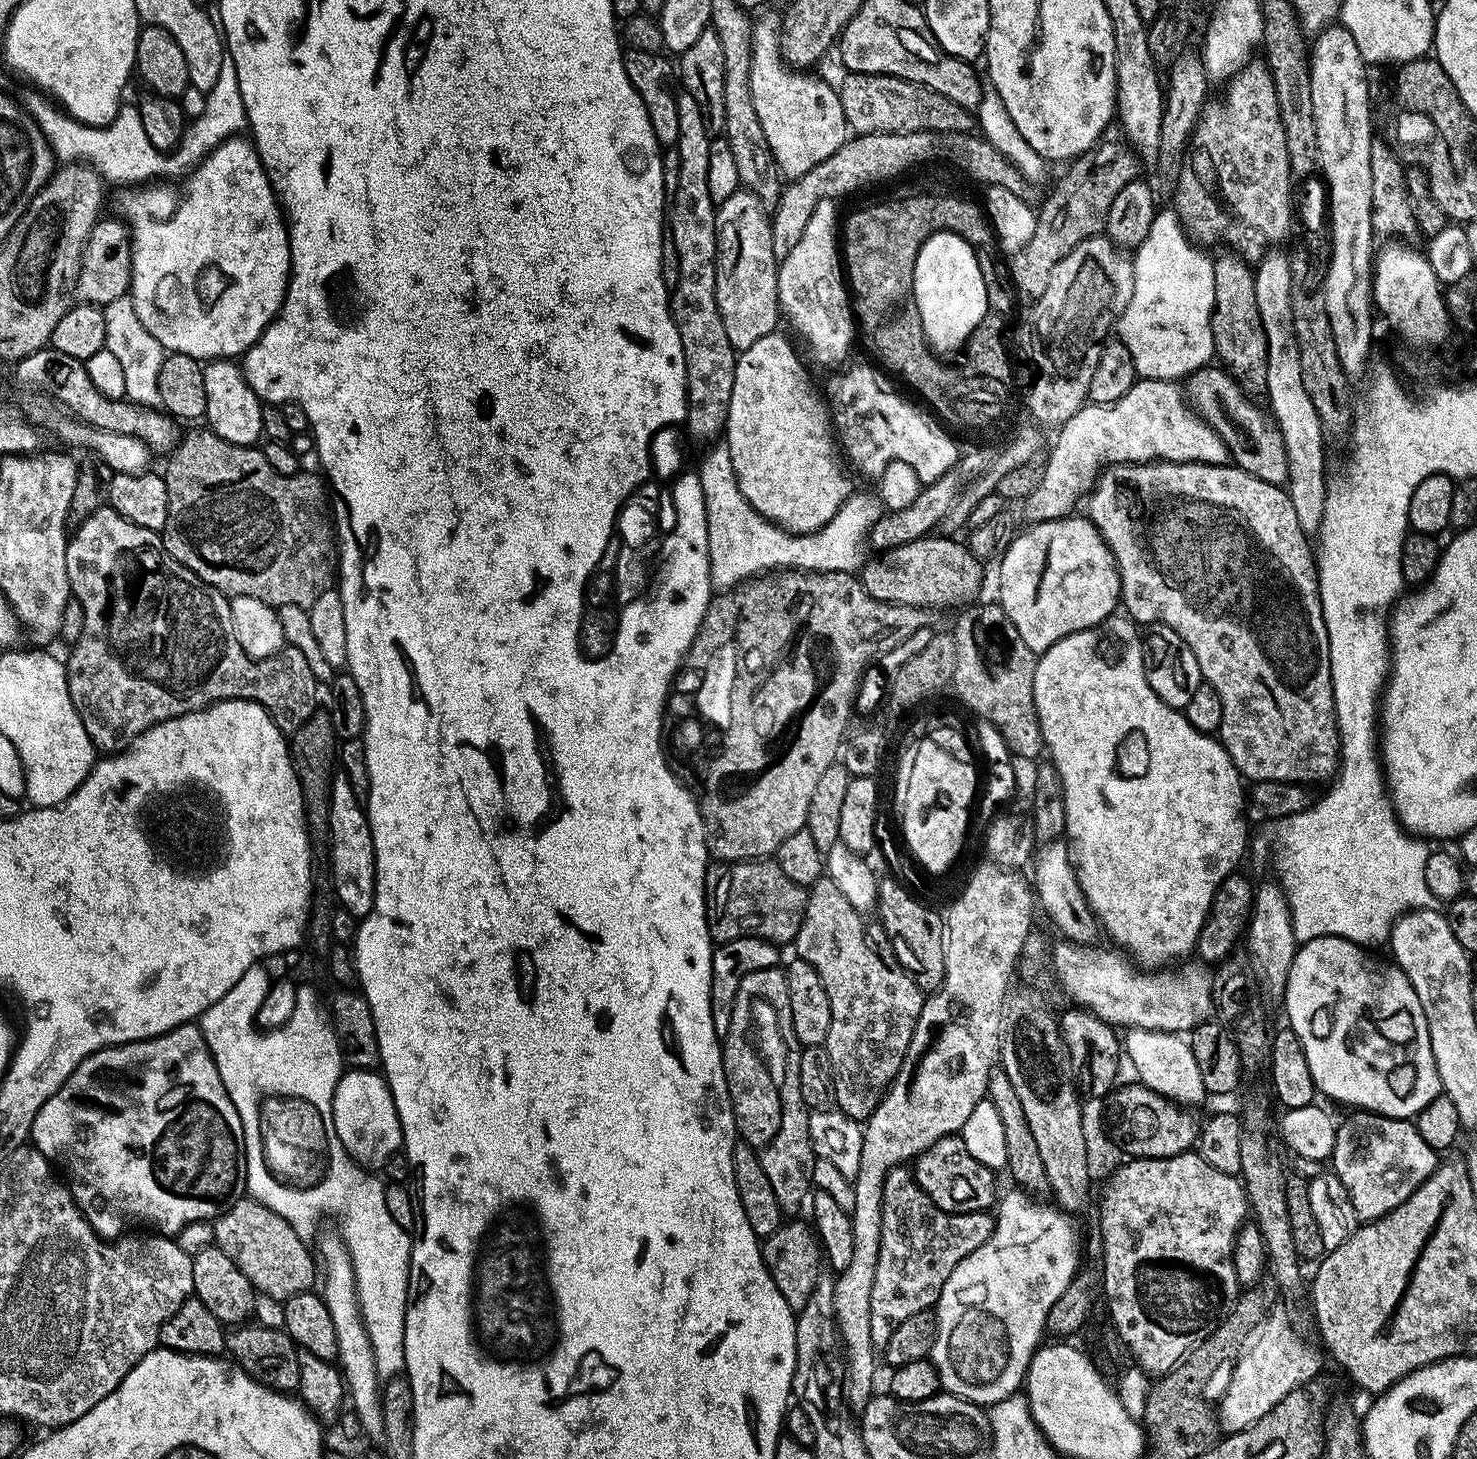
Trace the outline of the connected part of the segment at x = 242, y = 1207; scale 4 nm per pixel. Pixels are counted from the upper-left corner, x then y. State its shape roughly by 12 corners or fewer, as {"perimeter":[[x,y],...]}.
{"perimeter":[[251,1198],[214,1221],[215,1247],[259,1295],[317,1283],[286,1218]]}

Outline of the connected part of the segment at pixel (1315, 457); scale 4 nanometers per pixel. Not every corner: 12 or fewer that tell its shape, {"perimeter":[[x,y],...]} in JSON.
{"perimeter":[[1289,253],[1255,265],[1286,491],[1319,529],[1326,435],[1302,383]]}

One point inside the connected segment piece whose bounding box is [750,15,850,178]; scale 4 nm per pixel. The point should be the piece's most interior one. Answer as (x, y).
(802, 117)

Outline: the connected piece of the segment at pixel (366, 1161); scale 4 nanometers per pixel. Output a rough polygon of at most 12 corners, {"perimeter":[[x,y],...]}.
{"perimeter":[[347,1069],[331,1103],[352,1160],[383,1169],[404,1135],[381,1073]]}

